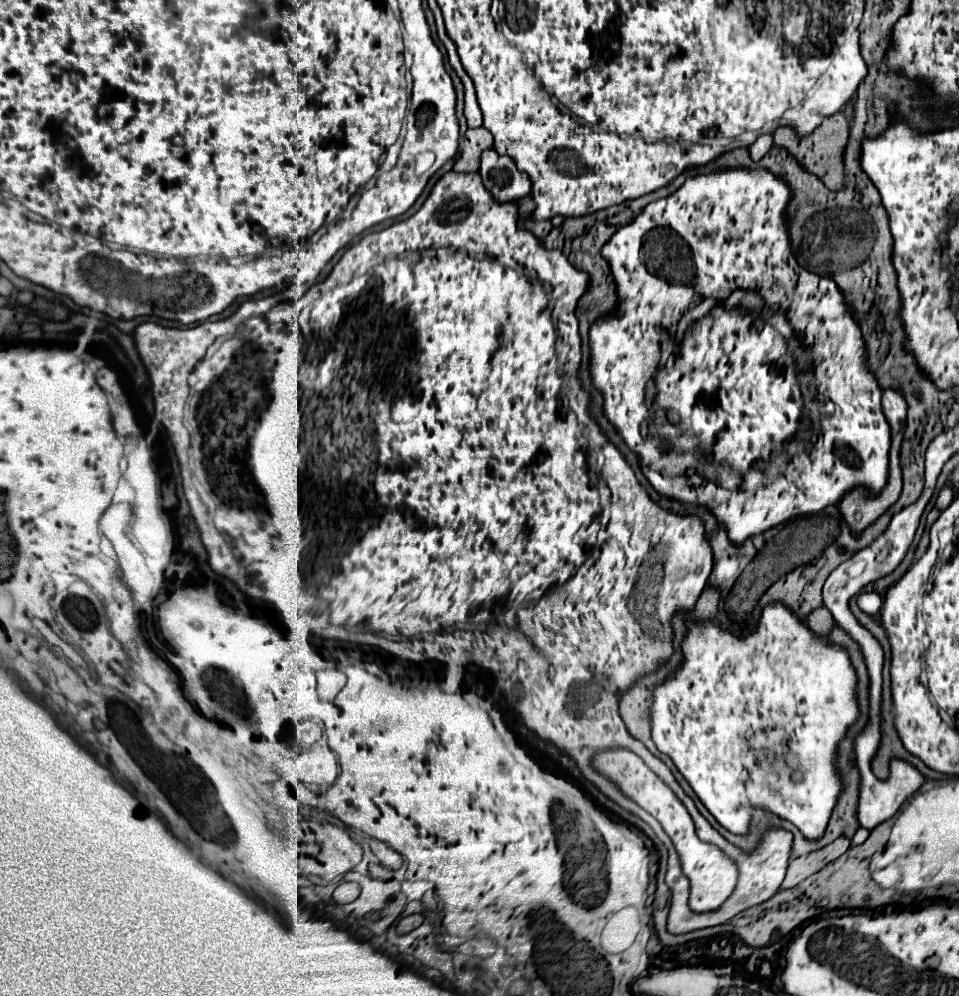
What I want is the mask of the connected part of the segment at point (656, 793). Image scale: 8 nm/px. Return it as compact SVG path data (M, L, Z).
M601 748L595 752L591 766L611 780L627 798L631 798L635 804L639 804L645 812L649 812L659 824L663 826L665 834L673 840L675 850L683 866L683 874L691 882L691 896L689 896L689 906L697 914L705 912L715 912L725 904L725 900L733 894L735 884L737 884L737 868L733 862L727 860L727 856L716 846L701 842L695 834L693 820L689 812L685 812L685 806L673 796L673 792L661 784L661 778L657 778L641 758L637 758L633 752L625 748Z

